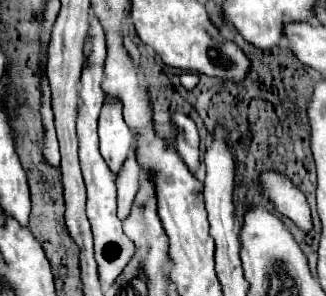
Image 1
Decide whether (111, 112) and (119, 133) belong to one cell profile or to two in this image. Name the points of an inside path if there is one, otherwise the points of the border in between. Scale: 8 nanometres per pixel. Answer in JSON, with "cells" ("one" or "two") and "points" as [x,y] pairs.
{"cells":"one","points":[[116,122]]}

